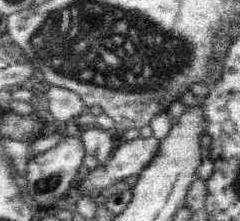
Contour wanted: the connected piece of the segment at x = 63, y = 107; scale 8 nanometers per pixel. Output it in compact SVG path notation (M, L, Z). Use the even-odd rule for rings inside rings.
M50 85L46 96L50 113L59 124L65 122L73 125L75 118L88 110L82 96L68 88Z

